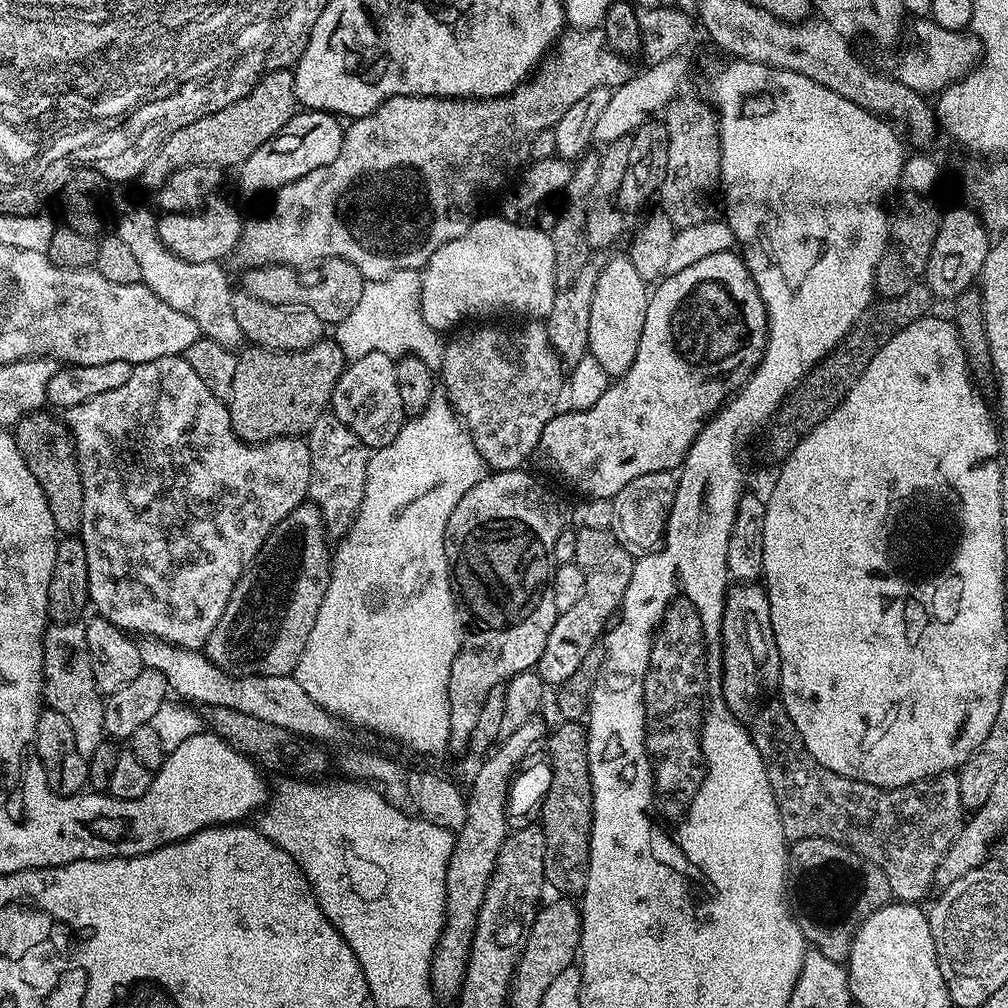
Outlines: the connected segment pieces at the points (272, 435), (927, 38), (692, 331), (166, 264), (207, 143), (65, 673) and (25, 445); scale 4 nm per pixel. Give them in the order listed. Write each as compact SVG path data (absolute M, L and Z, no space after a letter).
M332 338L320 339L316 345L301 352L275 352L273 348L245 347L237 355L234 386L226 401L234 434L238 434L238 438L245 440L247 444L264 444L283 436L303 437L312 429L314 422L325 415L326 409L332 403L334 386L345 367L345 356Z
M924 18L920 24L920 44L902 53L896 60L894 78L910 90L921 94L939 94L951 84L957 84L969 76L981 63L982 49L979 40L967 31L955 32L938 26L931 18Z
M714 250L706 258L698 258L698 262L686 266L686 270L665 275L651 289L638 354L634 354L630 370L615 377L606 394L585 412L564 410L546 422L534 456L550 475L581 492L581 497L611 500L626 482L634 482L642 474L670 472L684 463L684 455L691 450L705 424L729 397L743 388L766 350L768 315L762 294L744 265L743 255L733 252Z
M128 208L120 216L114 228L114 234L136 255L138 266L142 270L142 283L147 286L166 306L174 306L178 314L194 318L201 337L218 342L233 350L242 344L240 327L234 318L232 305L233 289L228 288L228 276L217 262L186 262L178 258L156 237L157 217L152 216L148 208Z
M272 70L257 79L253 89L238 102L218 110L217 113L206 114L205 117L192 121L191 124L176 128L160 143L150 158L150 162L141 170L138 180L151 190L158 190L174 174L174 170L182 170L186 166L213 164L221 170L235 169L244 164L262 142L270 142L292 115L298 110L296 91L291 70Z
M49 623L44 630L44 691L42 700L74 730L74 742L81 750L91 750L105 743L104 701L100 688L94 678L90 650L86 646L84 624Z
M46 411L28 412L17 421L14 425L16 445L26 466L30 466L30 474L38 478L42 494L46 494L46 506L50 506L50 518L54 518L57 533L76 534L82 526L82 478L76 465L76 448L63 419Z

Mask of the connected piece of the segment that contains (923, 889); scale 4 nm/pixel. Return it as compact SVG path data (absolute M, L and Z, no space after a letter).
M776 702L760 709L750 725L750 735L770 778L785 840L826 838L830 842L838 842L851 852L857 852L887 874L890 890L897 901L920 902L928 891L933 891L938 864L950 850L954 838L958 838L964 829L966 819L960 777L955 771L943 772L941 776L919 780L901 788L879 788L861 780L851 780L822 766L822 762L806 751L794 722L790 722L790 714L786 714L786 710Z

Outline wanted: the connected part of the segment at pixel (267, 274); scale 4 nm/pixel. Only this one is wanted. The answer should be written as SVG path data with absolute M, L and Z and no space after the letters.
M325 258L315 266L301 269L282 264L270 264L247 269L243 273L242 291L250 298L262 298L271 304L301 304L306 310L314 310L325 325L340 325L354 306L361 301L365 278L350 262Z

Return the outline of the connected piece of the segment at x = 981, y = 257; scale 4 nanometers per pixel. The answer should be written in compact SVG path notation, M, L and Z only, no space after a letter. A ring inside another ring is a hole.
M961 206L945 211L940 218L938 238L934 238L934 250L930 250L923 274L933 297L955 301L969 291L977 283L989 247L990 233L971 208Z

